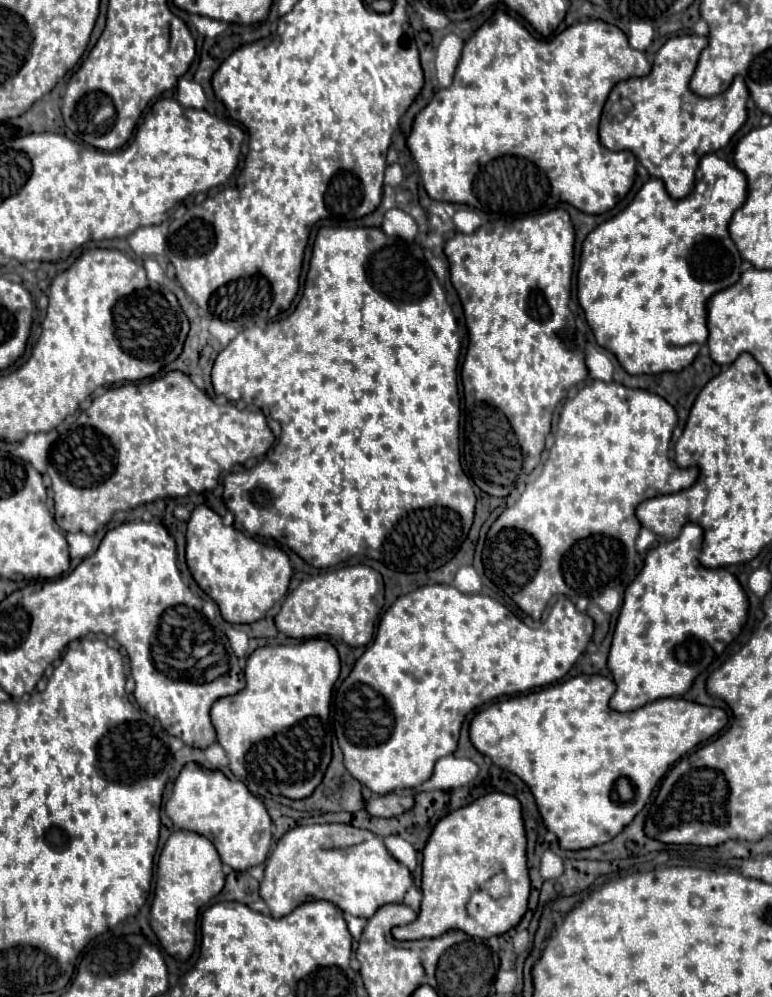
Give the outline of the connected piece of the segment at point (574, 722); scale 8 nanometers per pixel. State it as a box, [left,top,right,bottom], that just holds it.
[470,674,728,850]

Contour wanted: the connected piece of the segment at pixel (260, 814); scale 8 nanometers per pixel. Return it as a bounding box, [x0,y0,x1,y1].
[166,764,272,872]

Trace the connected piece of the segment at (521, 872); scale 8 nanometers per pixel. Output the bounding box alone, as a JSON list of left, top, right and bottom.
[392,792,530,940]

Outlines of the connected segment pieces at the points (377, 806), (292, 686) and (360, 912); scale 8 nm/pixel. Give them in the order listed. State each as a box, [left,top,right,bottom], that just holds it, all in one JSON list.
[[366,794,414,818],[210,638,340,800],[260,824,412,918]]

